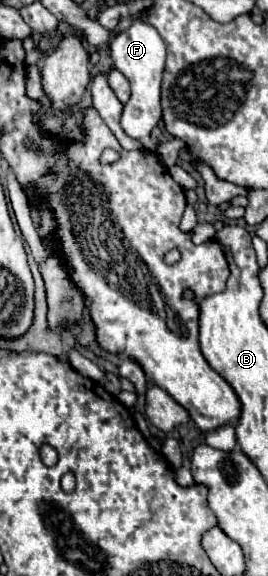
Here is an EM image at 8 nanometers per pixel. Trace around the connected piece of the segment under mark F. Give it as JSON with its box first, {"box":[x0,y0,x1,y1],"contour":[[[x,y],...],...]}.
{"box":[111,19,165,151],"contour":[[[133,19],[131,25],[125,31],[119,31],[111,39],[111,59],[115,69],[119,69],[131,83],[131,97],[123,105],[123,115],[121,115],[121,127],[125,129],[127,135],[139,139],[145,149],[155,151],[157,145],[149,137],[151,129],[159,123],[161,119],[161,77],[165,69],[165,43],[161,35],[155,31],[155,27],[147,25],[141,19]]]}

